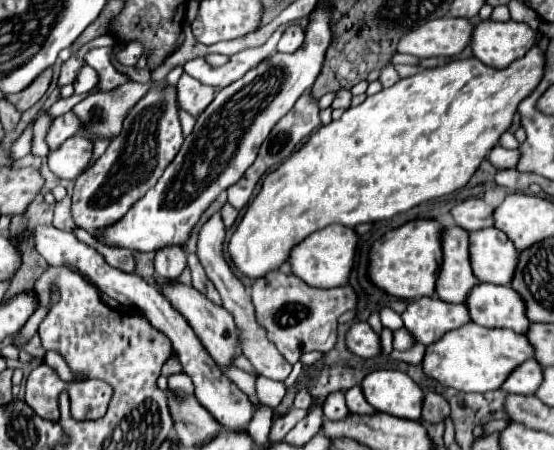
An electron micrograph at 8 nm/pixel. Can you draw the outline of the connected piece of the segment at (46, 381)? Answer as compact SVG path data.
M38 366L30 372L26 382L26 402L32 406L32 410L46 420L58 418L58 394L60 390L66 390L66 382L58 378L54 370L48 370L48 366Z

